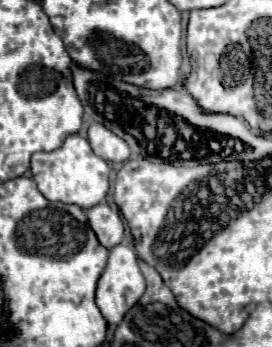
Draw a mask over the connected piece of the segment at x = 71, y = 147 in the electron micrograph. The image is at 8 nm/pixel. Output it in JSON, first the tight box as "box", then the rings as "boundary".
{"box":[32,136,108,210],"boundary":[[[68,136],[62,148],[56,152],[36,152],[32,156],[32,178],[38,184],[42,196],[50,202],[76,204],[82,210],[88,210],[100,204],[108,194],[108,164],[94,154],[88,140],[82,136]]]}

